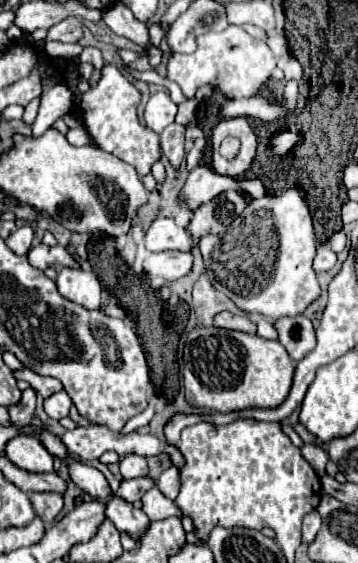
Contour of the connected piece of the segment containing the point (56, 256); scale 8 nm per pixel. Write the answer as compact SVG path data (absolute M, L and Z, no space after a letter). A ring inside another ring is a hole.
M39 244L39 246L33 246L27 254L29 258L29 264L39 268L39 270L45 270L45 268L55 268L57 272L63 270L63 268L77 268L81 270L81 264L77 258L73 258L65 246L45 246L45 244Z

